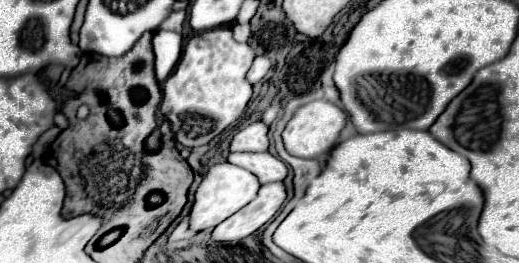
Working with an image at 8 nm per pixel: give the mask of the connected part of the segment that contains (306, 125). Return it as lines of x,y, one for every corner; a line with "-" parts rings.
320,99
320,101
302,105
294,113
294,117
288,121
288,125
282,133
282,139
284,139
286,151
292,153
294,157
320,157
326,151
330,151
330,147
336,143
336,139
340,137
340,131
344,127
346,127
346,113
338,105
334,105
326,99

